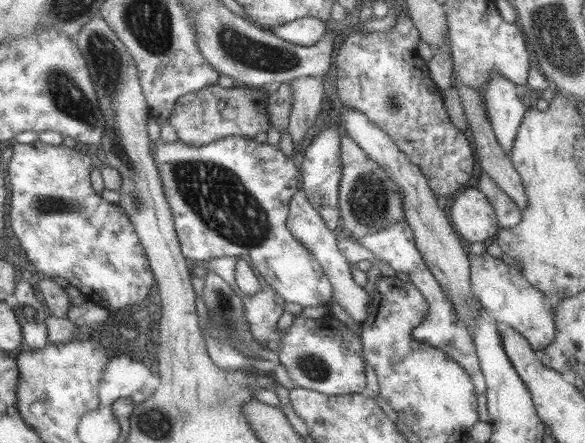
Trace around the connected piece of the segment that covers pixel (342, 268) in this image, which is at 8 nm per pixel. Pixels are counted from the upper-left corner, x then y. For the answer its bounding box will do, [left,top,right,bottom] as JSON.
[289,188,372,323]

